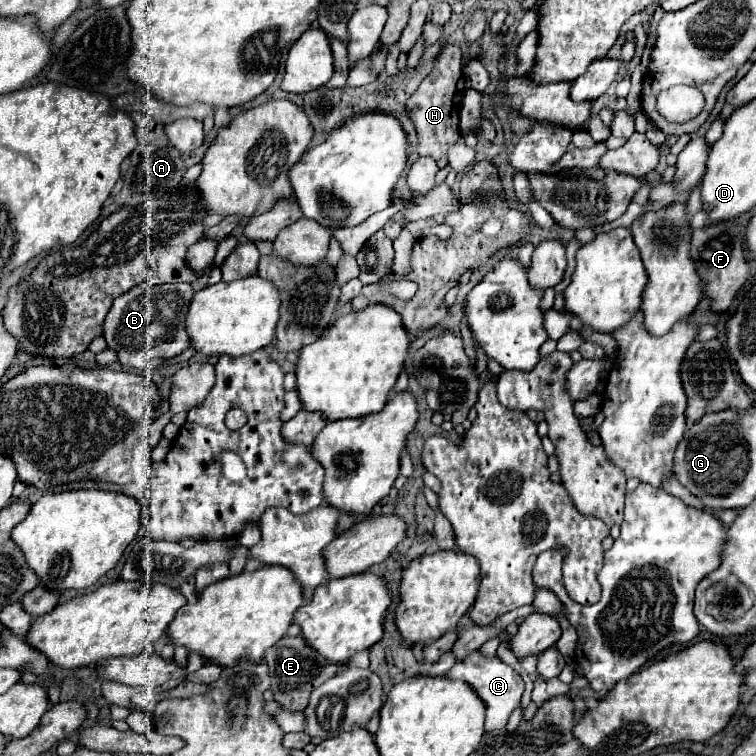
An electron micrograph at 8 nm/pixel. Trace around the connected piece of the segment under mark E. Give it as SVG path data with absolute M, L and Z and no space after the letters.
M284 636L272 648L266 650L264 660L268 664L268 676L270 676L272 696L280 704L280 708L288 710L288 712L300 712L300 710L304 710L308 706L308 696L310 696L312 688L320 686L328 678L336 676L338 670L340 670L340 666L330 664L314 648L310 648L304 642L302 636L296 636L296 638Z

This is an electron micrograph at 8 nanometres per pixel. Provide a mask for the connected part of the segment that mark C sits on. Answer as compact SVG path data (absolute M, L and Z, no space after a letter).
M478 650L472 652L470 656L466 656L466 660L456 662L444 676L448 680L468 682L470 688L478 694L478 698L486 704L486 732L502 730L506 726L506 720L510 718L512 710L520 704L520 698L524 692L522 678L510 666L506 666L498 656L488 658L488 656L482 656Z

